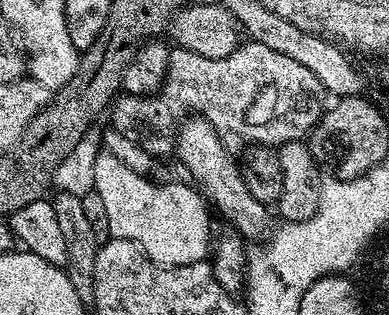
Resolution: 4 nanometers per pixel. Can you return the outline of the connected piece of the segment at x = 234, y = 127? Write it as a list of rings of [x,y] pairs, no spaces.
[[[251,40],[245,41],[234,52],[230,52],[230,56],[222,56],[222,60],[210,60],[189,50],[176,48],[168,53],[168,68],[164,82],[155,95],[148,96],[146,100],[148,107],[144,107],[144,104],[118,107],[116,126],[126,137],[143,143],[146,138],[145,131],[151,124],[152,118],[160,118],[160,114],[168,118],[172,110],[188,110],[193,115],[205,118],[216,133],[225,139],[237,138],[240,144],[279,148],[285,142],[303,139],[311,131],[326,109],[326,102],[320,99],[322,96],[325,97],[325,94],[326,91],[318,82],[318,77],[314,76],[309,69]]]

